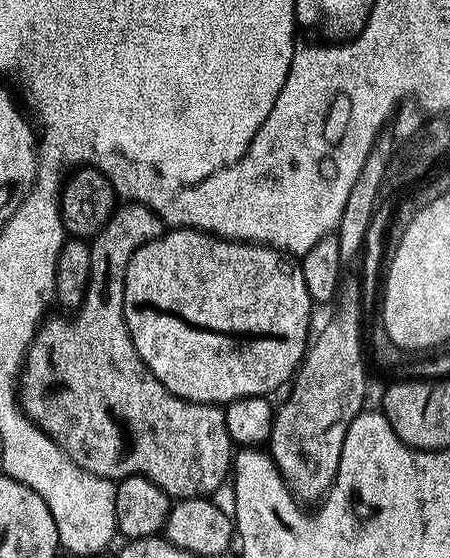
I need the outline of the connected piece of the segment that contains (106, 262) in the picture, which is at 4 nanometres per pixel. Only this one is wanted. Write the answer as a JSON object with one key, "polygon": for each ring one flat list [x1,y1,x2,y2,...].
{"polygon":[[131,201,117,206,113,211,110,221,106,221,106,225,90,241,90,281,86,289,86,297,80,302,80,306,75,308,73,315,76,316,73,319,63,319,62,316,54,316,55,314,53,314,41,322,31,345,28,346,28,352,24,354,24,366,18,380,18,398,20,408,24,410,28,420,43,429,62,448,66,457,70,457,70,461,74,461,74,465,78,465,84,471,89,471,91,475,97,475,99,479,113,481,119,481,131,475,141,475,154,481,154,485,161,487,173,500,205,498,212,496,222,486,232,470,234,440,226,425,225,408,214,403,192,403,189,399,183,399,170,393,170,389,166,389,166,385,162,385,162,381,158,381,158,377,154,377,154,373,142,361,138,349,134,349,134,341,130,337,124,316,124,286,126,285,126,269,130,265,130,257,134,257,134,253,138,253,138,249,142,249,142,245,164,235,166,224,160,218,161,216,146,204]]}

